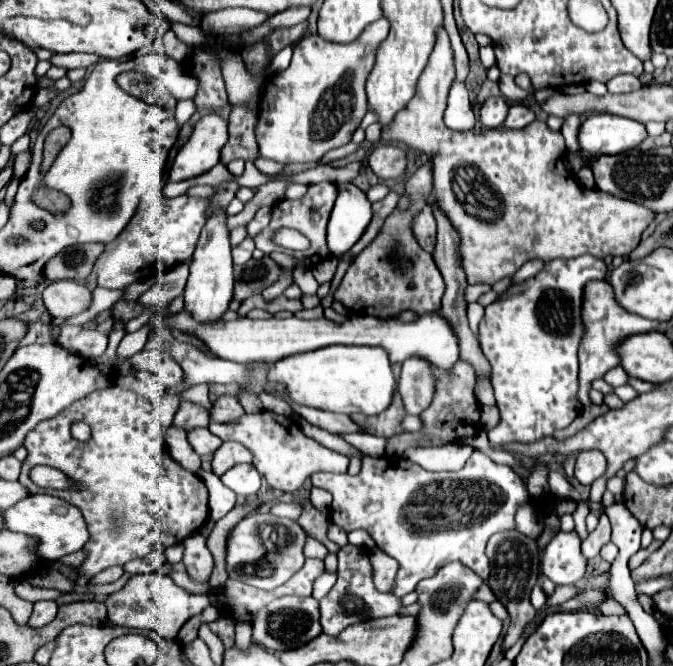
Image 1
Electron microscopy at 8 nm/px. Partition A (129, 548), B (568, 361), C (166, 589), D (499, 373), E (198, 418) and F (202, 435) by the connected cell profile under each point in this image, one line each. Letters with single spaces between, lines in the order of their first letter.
A
B D
C
E
F

